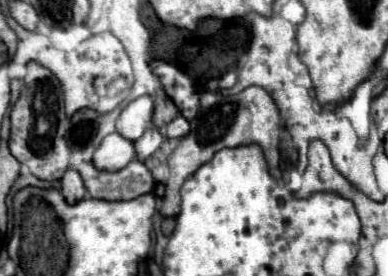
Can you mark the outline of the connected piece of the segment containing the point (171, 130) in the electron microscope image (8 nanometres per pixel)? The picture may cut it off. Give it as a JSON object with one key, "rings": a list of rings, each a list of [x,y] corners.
{"rings":[[[177,116],[173,122],[165,126],[165,134],[169,138],[183,138],[189,132],[189,122],[183,116]]]}

